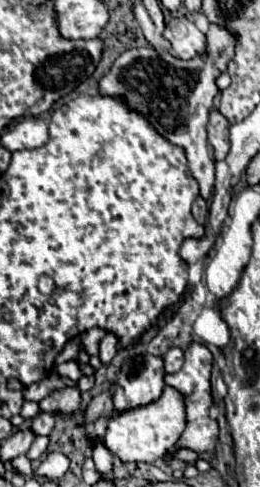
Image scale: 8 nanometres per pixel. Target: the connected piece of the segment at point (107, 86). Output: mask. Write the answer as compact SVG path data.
M210 23L206 33L206 55L198 55L190 61L172 59L168 51L156 47L136 47L126 49L108 69L108 73L98 83L98 93L108 97L118 97L126 103L130 111L136 111L156 127L164 139L172 145L180 145L186 151L188 167L200 185L200 195L210 197L214 187L214 159L210 155L210 145L206 141L206 123L212 101L220 91L216 79L226 71L232 61L236 45L236 35L224 31Z

